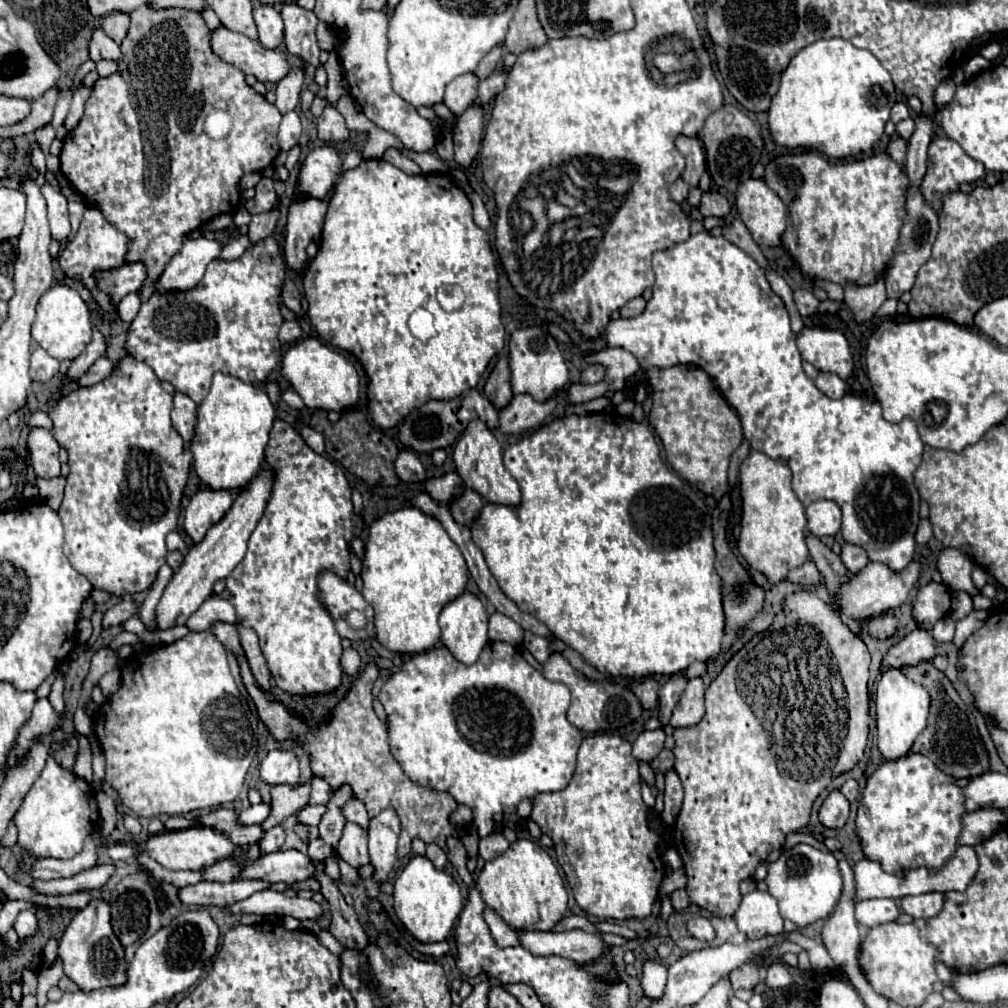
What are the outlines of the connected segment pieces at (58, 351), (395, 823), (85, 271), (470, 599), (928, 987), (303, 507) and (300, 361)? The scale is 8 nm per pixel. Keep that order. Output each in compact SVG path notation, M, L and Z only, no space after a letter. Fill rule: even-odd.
M54 284L38 302L36 320L32 324L32 338L56 360L74 360L80 356L92 340L92 318L80 294L68 286Z
M386 808L378 816L370 820L368 826L368 850L372 866L376 868L374 880L382 882L386 880L388 872L392 870L396 862L396 846L400 836L400 818L396 810Z
M86 208L78 232L76 232L74 238L66 244L66 250L62 250L60 256L58 256L58 262L60 262L60 266L62 266L62 270L64 270L64 274L70 276L70 278L82 280L82 282L90 288L94 300L102 306L102 316L108 318L108 320L110 320L110 312L114 310L114 306L108 302L108 298L104 298L104 294L100 294L100 292L96 290L96 280L92 278L92 272L94 272L94 270L110 270L110 268L122 266L122 264L124 264L124 254L126 254L126 250L128 250L128 238L126 238L124 234L120 234L120 232L104 218L104 214L102 214L100 210L96 210L96 208Z
M462 592L460 596L456 596L452 602L448 602L442 608L438 616L438 624L442 630L440 640L448 650L452 650L452 656L460 658L460 662L464 664L476 662L476 658L480 656L480 650L488 642L488 612L484 604L478 600L478 596L474 596L472 592Z
M888 922L870 930L862 942L858 962L864 970L866 980L878 994L898 1002L900 1006L922 1006L926 996L932 992L932 984L938 978L934 970L936 956L938 950L920 940L914 924Z
M274 420L262 466L274 474L270 500L254 532L250 534L244 560L230 572L230 576L224 578L226 588L220 594L212 592L212 596L228 600L236 610L236 622L240 626L252 628L258 634L262 654L280 690L292 696L330 694L336 692L342 682L342 644L332 618L318 600L316 576L324 566L322 562L336 562L336 572L340 576L346 576L350 572L348 544L356 534L360 534L362 516L354 514L352 490L346 480L344 468L310 450L300 434L284 420Z
M304 338L292 344L282 358L282 376L292 384L308 408L344 412L358 402L358 374L354 366L336 350L316 338Z

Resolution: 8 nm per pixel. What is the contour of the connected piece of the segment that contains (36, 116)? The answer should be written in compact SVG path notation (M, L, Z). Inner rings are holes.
M50 88L48 92L44 92L42 98L32 102L30 116L24 122L18 122L16 126L6 126L4 128L4 136L6 138L16 138L20 134L28 134L28 132L34 132L34 130L50 124L52 112L54 112L54 104L58 100L58 94L60 92L56 88Z

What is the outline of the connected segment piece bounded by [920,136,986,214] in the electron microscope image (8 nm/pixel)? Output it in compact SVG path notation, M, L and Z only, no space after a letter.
M934 136L930 146L928 146L928 162L926 162L926 174L922 178L920 184L920 192L924 196L924 200L934 208L934 212L938 214L942 210L942 202L944 196L950 192L956 192L960 188L960 184L964 182L976 182L986 174L984 166L980 166L980 162L972 162L972 158L968 158L968 154L964 154L964 150L950 138L946 136Z

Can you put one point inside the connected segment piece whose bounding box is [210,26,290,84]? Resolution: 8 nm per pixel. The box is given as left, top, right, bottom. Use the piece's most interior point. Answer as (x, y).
(251, 57)

